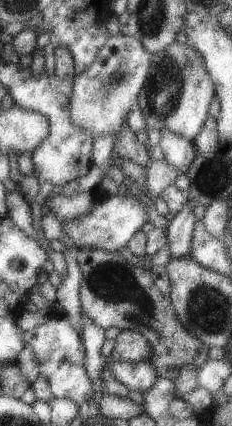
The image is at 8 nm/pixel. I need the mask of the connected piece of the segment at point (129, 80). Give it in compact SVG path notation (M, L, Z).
M108 36L95 60L79 73L72 84L71 118L93 135L112 133L114 142L123 123L127 123L130 105L137 101L142 86L148 81L151 53L135 37Z

